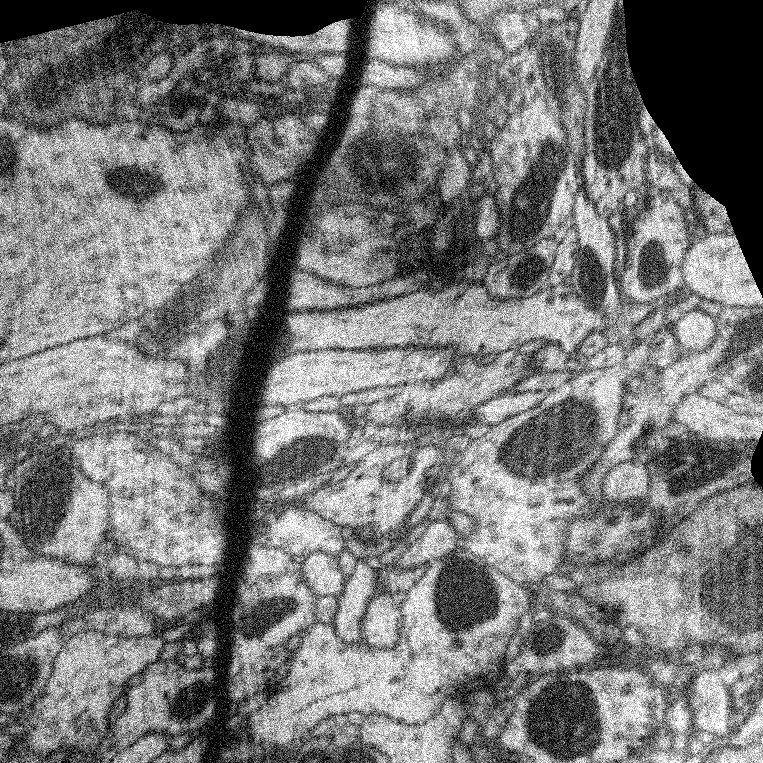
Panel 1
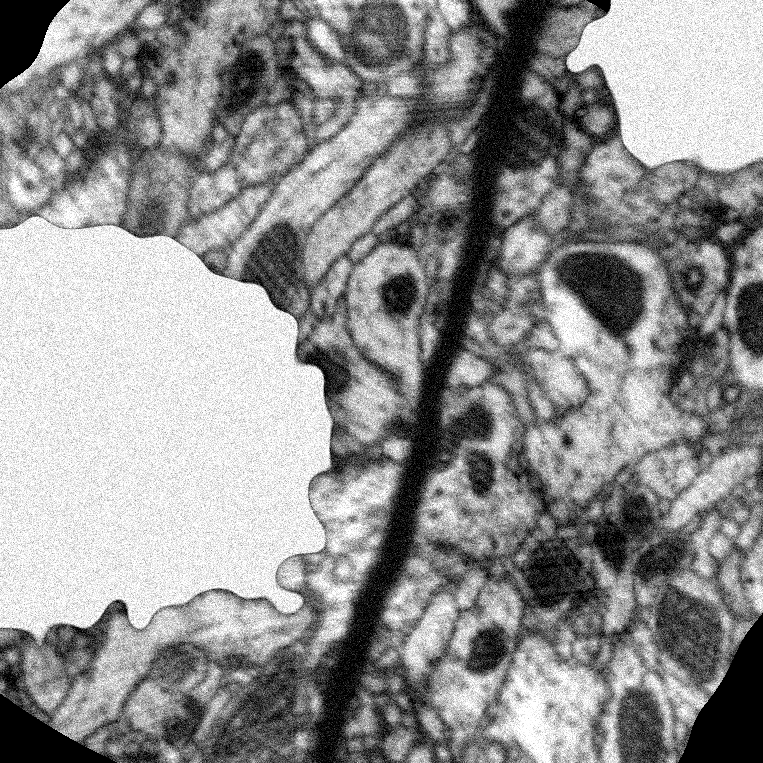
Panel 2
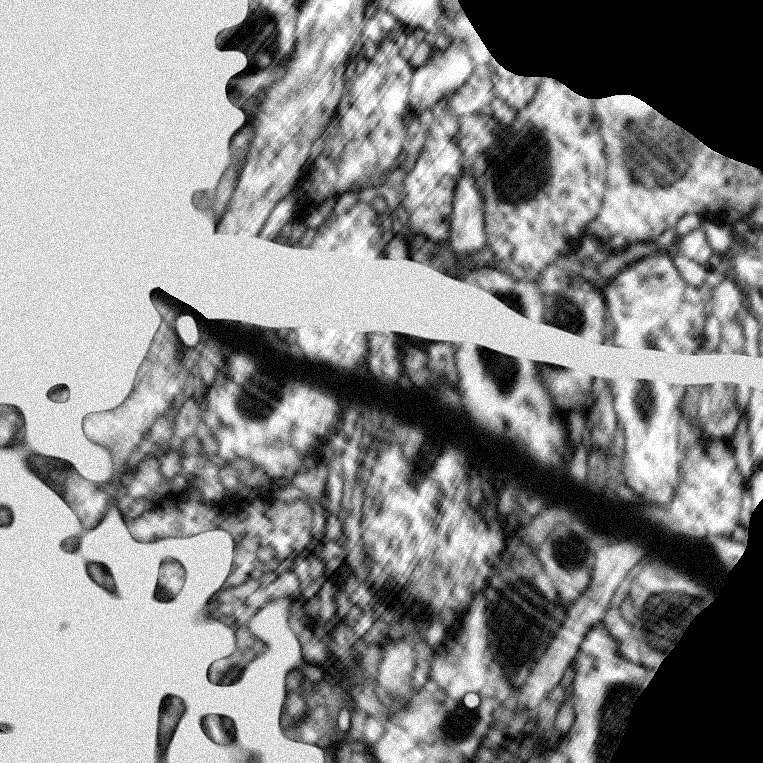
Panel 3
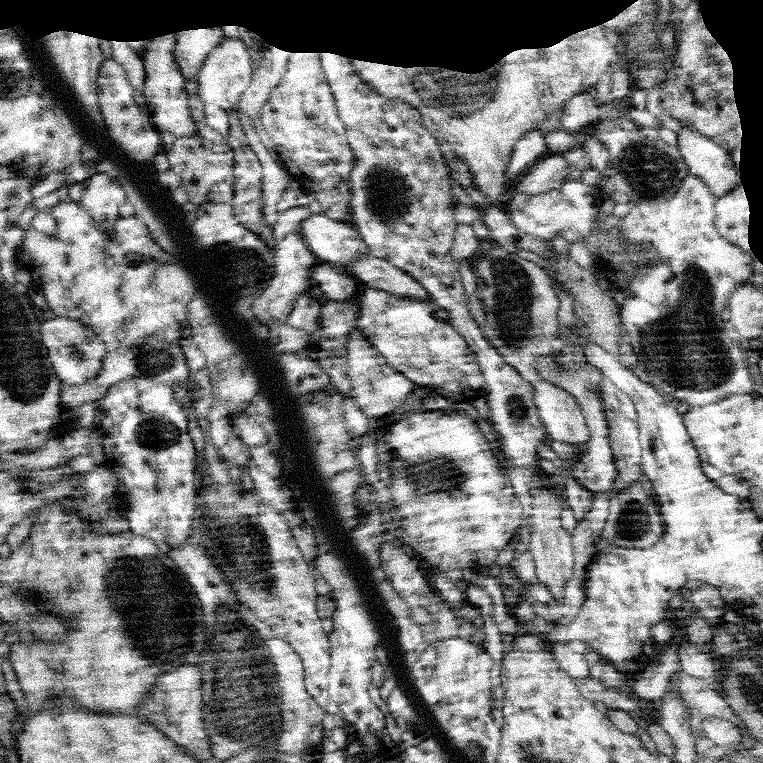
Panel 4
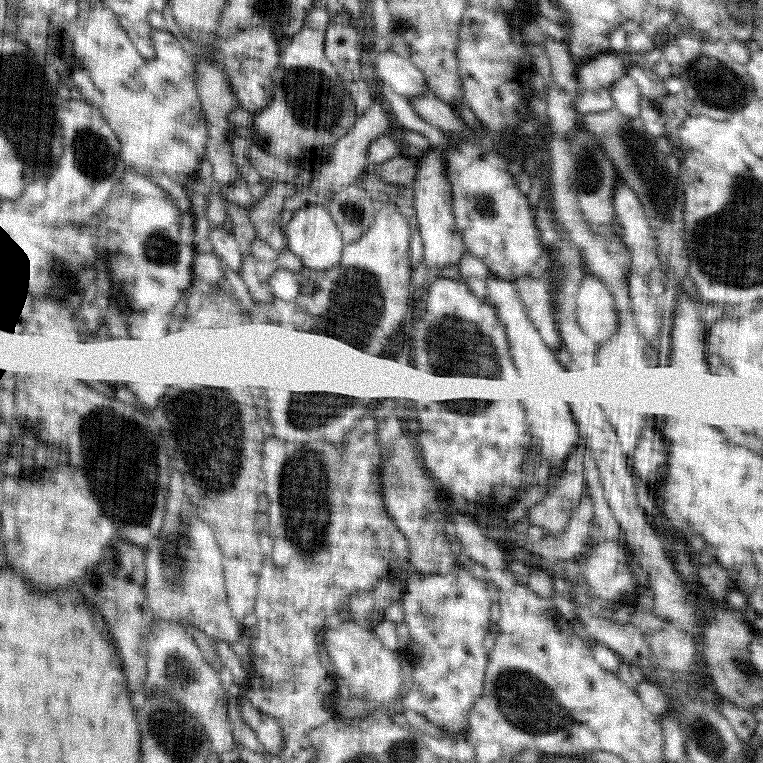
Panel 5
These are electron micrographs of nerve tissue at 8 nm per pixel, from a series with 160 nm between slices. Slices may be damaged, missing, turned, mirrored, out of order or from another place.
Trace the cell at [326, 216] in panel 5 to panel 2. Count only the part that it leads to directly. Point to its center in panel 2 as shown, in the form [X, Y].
[387, 290]

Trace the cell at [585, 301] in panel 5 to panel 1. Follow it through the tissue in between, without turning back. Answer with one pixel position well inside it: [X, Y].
[379, 631]

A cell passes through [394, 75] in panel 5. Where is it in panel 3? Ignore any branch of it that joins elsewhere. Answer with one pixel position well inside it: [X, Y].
[468, 222]

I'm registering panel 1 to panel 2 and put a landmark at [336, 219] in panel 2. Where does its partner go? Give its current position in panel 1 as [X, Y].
[326, 363]

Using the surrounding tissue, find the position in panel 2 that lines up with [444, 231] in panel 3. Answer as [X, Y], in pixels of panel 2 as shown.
[504, 219]

